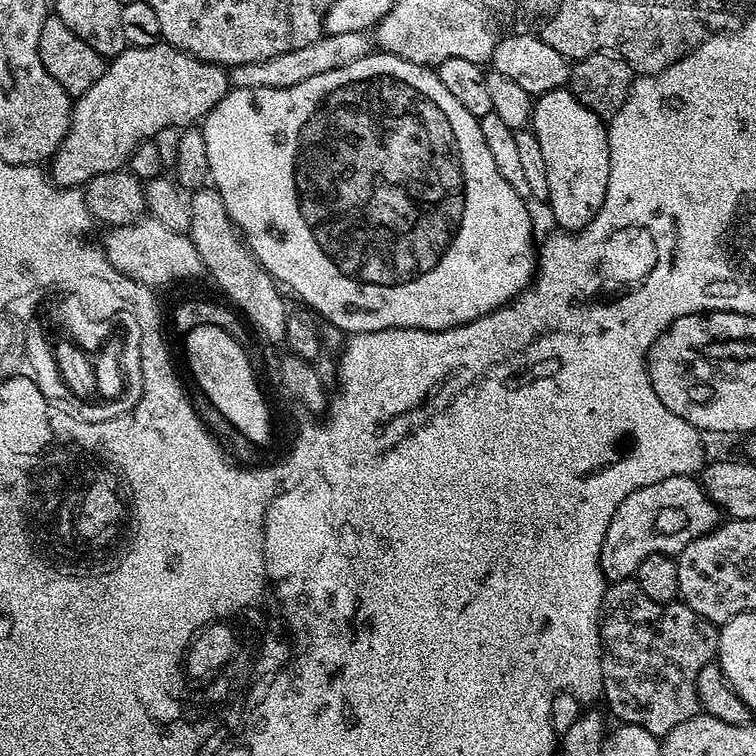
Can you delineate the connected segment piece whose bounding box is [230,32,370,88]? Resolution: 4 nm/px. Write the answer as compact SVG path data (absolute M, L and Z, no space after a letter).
M363 32L354 34L323 35L319 40L310 42L310 46L302 46L298 50L286 50L286 54L277 54L274 58L266 58L266 62L243 61L230 70L232 88L289 88L298 86L298 82L306 82L306 78L314 78L314 74L326 74L326 70L334 70L342 66L350 66L350 62L358 62L358 58L369 55L369 37Z

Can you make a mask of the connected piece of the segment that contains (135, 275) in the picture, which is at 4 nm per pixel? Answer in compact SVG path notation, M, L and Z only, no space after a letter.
M141 218L126 226L109 227L105 232L108 233L102 239L102 247L108 260L122 275L145 284L147 288L160 290L163 284L192 280L205 271L191 236L170 230L170 226L160 220Z

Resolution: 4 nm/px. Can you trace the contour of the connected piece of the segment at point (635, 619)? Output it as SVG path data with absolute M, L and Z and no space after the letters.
M635 579L618 580L609 583L605 587L604 604L600 608L600 657L602 658L602 682L604 683L603 703L608 703L609 710L617 716L617 721L620 724L642 726L642 730L646 730L650 735L663 738L670 730L674 730L674 726L694 718L701 711L702 705L696 693L698 674L705 666L716 660L716 647L718 646L719 637L717 625L710 623L706 618L702 618L702 614L690 610L690 606L686 603L663 604L662 602L654 602L654 598L646 598L646 594L642 594L642 590L636 585Z

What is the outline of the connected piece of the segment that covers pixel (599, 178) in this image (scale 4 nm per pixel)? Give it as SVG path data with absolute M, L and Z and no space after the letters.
M567 87L555 88L535 97L532 105L531 131L536 133L546 161L547 207L552 207L556 228L579 230L602 210L610 182L610 146L605 121L586 110Z

